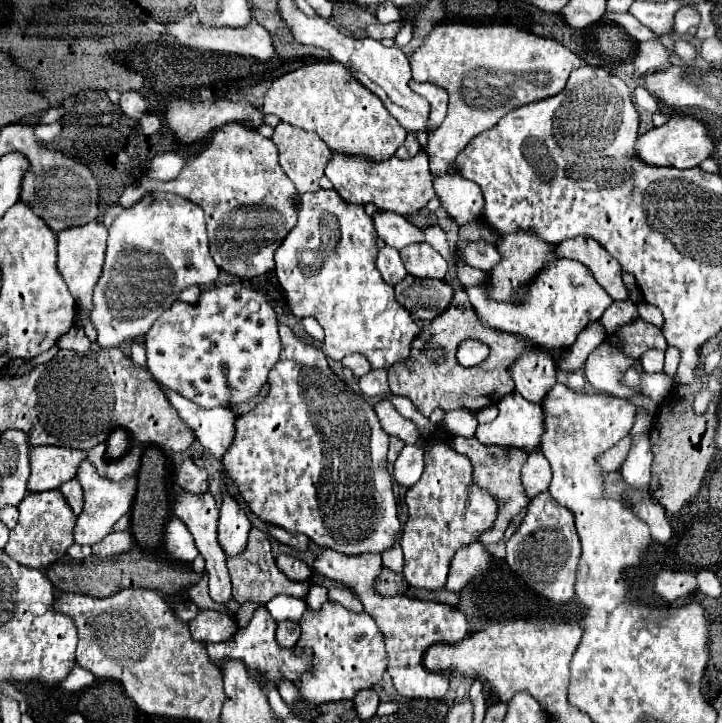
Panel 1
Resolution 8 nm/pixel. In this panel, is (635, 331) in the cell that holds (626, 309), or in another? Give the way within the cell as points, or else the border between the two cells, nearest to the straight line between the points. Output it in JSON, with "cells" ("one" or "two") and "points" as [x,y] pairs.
{"cells":"two","points":[[610,337],[611,333],[614,332],[616,328],[622,327],[624,324],[629,324],[633,321],[638,321],[639,319]]}

